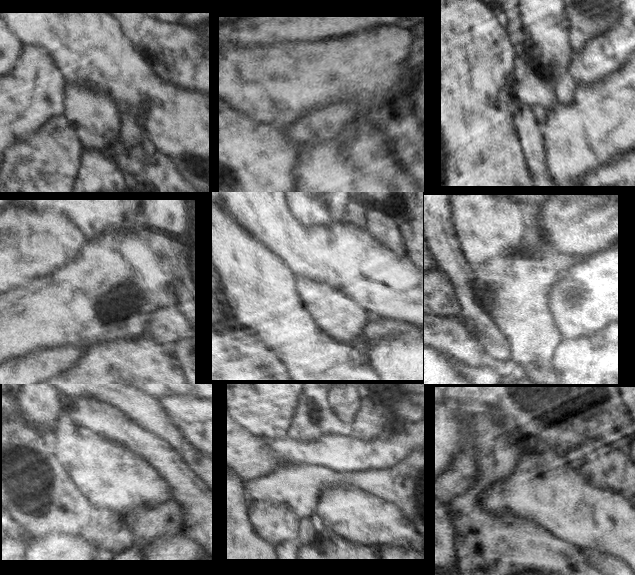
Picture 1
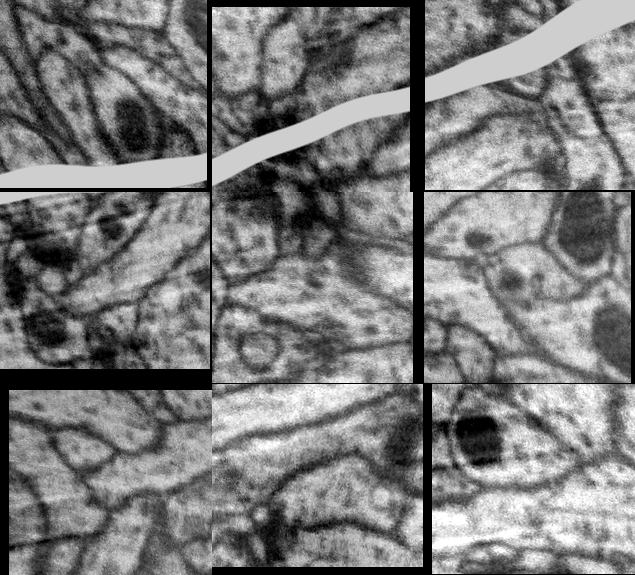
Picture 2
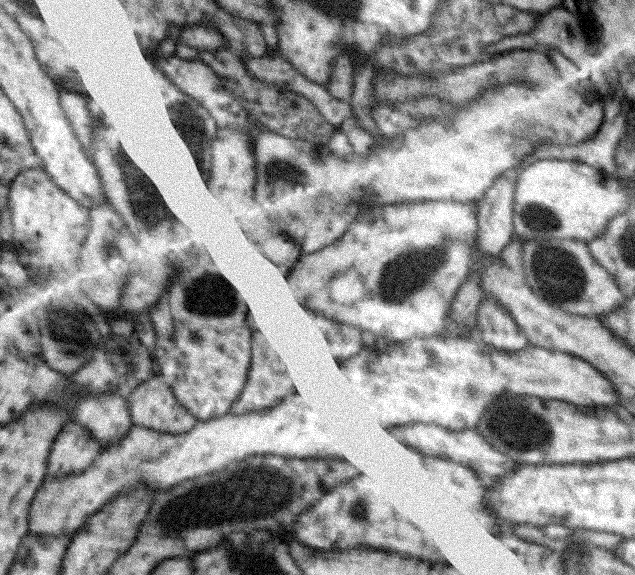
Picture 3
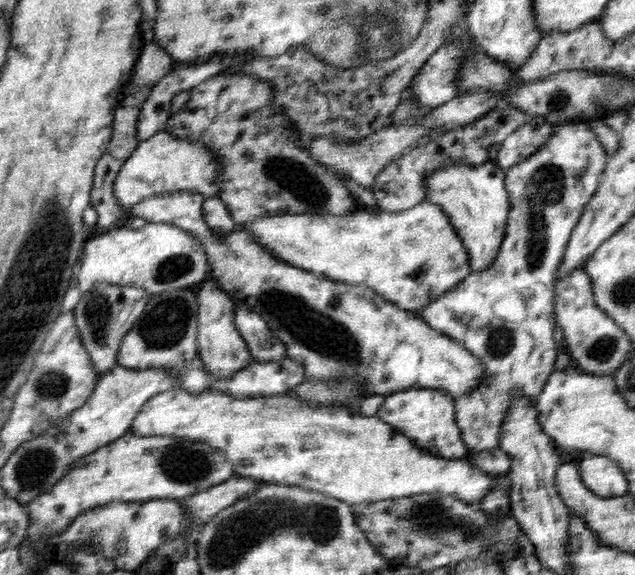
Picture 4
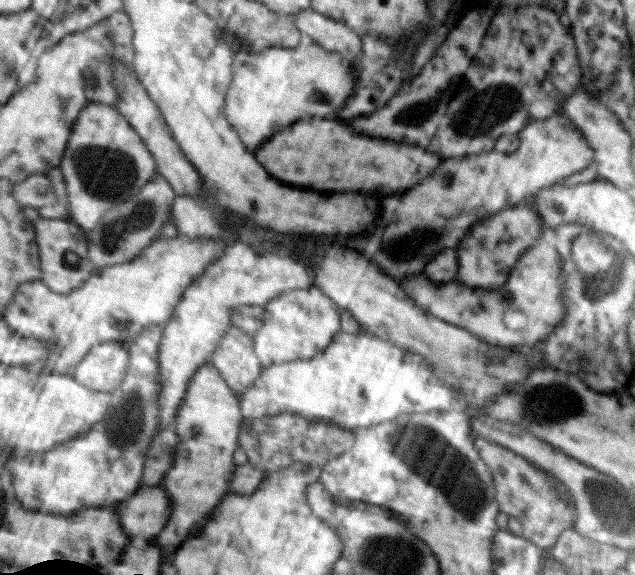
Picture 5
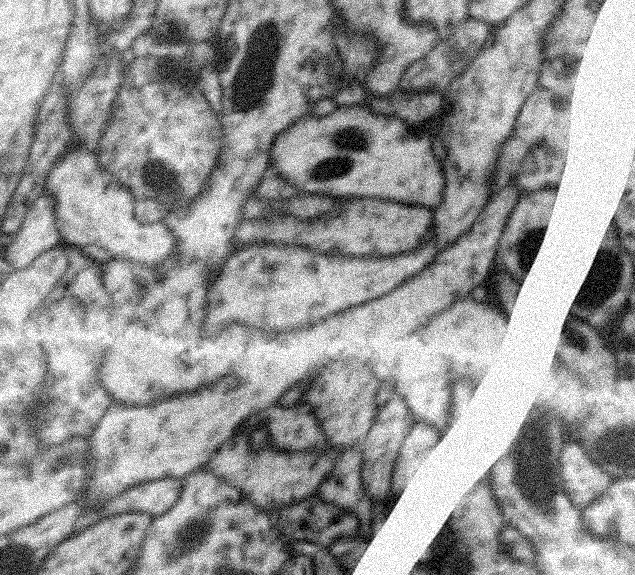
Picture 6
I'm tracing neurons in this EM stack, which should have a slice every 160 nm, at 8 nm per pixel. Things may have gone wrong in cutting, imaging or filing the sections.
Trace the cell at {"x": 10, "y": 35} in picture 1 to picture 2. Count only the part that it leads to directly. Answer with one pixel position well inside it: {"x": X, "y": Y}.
{"x": 114, "y": 222}

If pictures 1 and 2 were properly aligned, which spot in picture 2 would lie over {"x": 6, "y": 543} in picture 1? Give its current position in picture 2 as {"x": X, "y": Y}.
{"x": 360, "y": 513}

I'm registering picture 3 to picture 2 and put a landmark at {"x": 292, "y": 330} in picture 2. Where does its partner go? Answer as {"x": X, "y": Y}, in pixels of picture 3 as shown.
{"x": 345, "y": 322}

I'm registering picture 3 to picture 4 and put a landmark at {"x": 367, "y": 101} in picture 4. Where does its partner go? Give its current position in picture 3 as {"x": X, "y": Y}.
{"x": 356, "y": 50}

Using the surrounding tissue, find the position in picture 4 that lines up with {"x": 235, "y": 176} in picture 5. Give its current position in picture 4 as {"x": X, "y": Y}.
{"x": 495, "y": 283}

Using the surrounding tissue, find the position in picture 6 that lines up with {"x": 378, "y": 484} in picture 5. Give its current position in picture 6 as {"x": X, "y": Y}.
{"x": 246, "y": 561}

